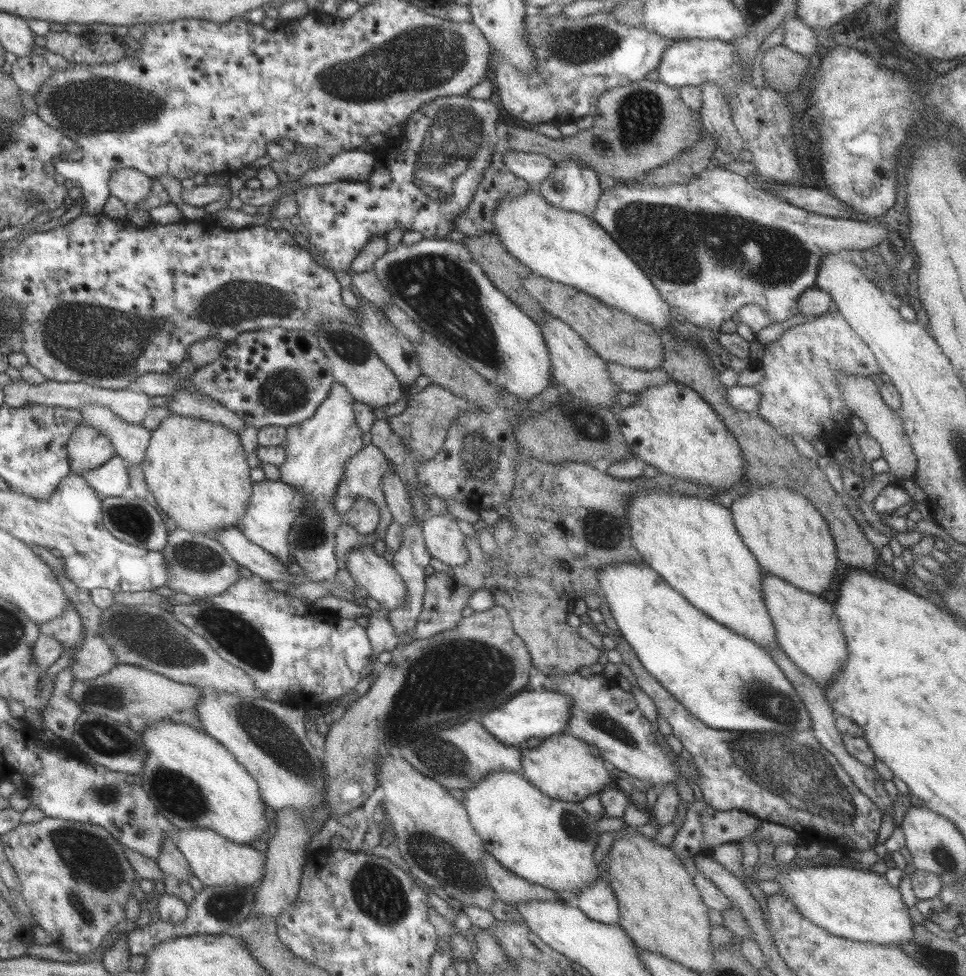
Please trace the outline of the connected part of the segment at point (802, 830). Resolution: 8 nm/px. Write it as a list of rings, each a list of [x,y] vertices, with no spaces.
[[[621,639],[619,645],[615,641],[615,649],[620,652],[620,662],[632,670],[636,682],[642,692],[654,702],[658,713],[671,727],[672,735],[679,740],[683,749],[691,756],[691,764],[698,773],[696,781],[697,795],[715,810],[731,810],[736,808],[761,821],[779,823],[793,830],[798,830],[796,845],[807,848],[812,842],[838,849],[840,852],[857,856],[860,850],[872,848],[876,842],[877,830],[883,815],[871,803],[853,781],[845,774],[841,765],[835,761],[827,750],[819,745],[813,737],[811,728],[807,731],[787,736],[779,734],[751,734],[736,731],[714,730],[689,714],[641,665],[634,650]]]

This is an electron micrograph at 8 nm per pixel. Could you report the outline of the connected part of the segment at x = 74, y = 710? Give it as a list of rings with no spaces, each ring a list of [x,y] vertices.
[[[69,667],[57,672],[50,697],[42,710],[43,728],[56,735],[58,741],[69,742],[77,717],[84,713],[68,695],[74,679]]]

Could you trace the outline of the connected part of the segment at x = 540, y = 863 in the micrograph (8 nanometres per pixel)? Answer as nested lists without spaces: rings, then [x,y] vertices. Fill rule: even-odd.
[[[499,771],[487,775],[473,787],[463,791],[461,806],[465,807],[473,830],[481,837],[486,852],[500,866],[527,882],[559,892],[578,893],[601,878],[601,867],[595,866],[594,848],[598,841],[596,820],[577,802],[563,802],[543,795],[521,774]]]

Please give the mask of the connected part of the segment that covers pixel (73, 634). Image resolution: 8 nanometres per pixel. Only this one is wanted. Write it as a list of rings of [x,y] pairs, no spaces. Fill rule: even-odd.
[[[72,602],[67,605],[59,618],[52,618],[52,620],[39,624],[38,629],[40,634],[54,638],[64,650],[74,648],[76,651],[82,640],[83,626],[80,621],[79,609]]]

